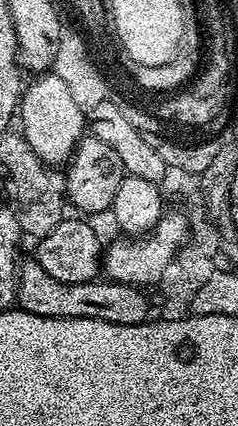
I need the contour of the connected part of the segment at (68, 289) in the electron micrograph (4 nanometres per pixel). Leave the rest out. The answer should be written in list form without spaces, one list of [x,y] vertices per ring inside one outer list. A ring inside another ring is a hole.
[[[26,261],[20,264],[17,278],[17,305],[26,313],[65,319],[101,319],[105,323],[122,325],[139,325],[148,320],[147,297],[142,288],[106,279],[61,283],[61,279],[53,279],[53,275],[46,273],[39,261]]]

